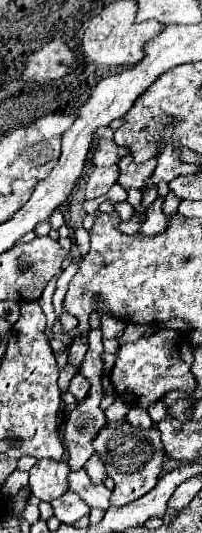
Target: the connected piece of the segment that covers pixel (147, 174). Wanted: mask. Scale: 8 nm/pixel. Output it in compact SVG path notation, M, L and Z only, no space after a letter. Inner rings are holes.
M127 153L121 161L119 161L119 179L117 183L123 187L123 189L143 189L145 183L151 179L153 171L155 171L155 165L157 165L157 157L151 157L149 161L145 163L135 163L133 161L133 155Z

